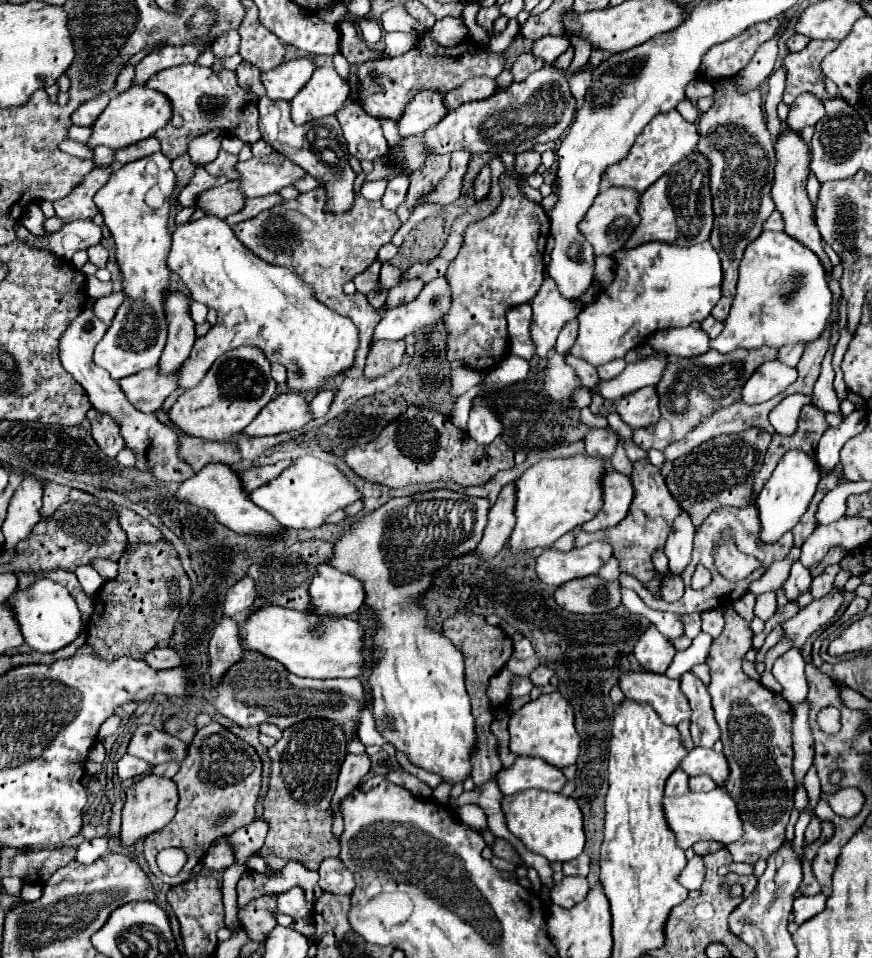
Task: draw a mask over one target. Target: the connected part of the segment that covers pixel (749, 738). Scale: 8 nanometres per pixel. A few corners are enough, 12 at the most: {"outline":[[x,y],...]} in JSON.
{"outline":[[732,607],[708,655],[710,697],[744,833],[768,859],[794,807],[792,707],[742,667]]}

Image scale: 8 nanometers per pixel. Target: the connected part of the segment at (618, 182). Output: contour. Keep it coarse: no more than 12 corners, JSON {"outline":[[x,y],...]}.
{"outline":[[676,109],[658,113],[608,167],[616,187],[644,193],[698,145]]}

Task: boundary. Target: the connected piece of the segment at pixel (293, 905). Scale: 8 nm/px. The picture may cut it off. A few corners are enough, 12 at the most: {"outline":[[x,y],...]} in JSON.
{"outline":[[298,887],[278,893],[278,911],[294,919],[310,917],[312,903]]}

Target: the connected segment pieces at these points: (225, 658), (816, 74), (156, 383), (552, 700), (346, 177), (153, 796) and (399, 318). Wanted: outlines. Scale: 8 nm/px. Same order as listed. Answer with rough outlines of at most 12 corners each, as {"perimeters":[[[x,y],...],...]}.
{"perimeters":[[[238,623],[216,625],[208,655],[210,677],[224,673],[244,655]],[[810,41],[782,59],[782,103],[802,93],[826,99],[820,61],[838,41]],[[158,367],[120,379],[128,401],[154,413],[176,389],[176,373]],[[540,695],[508,721],[510,751],[558,769],[578,759],[572,705]],[[258,103],[260,133],[316,177],[326,213],[354,205],[356,173],[334,115],[294,125],[290,105]],[[146,775],[126,791],[122,843],[172,821],[172,779]],[[444,277],[388,309],[374,339],[398,341],[434,327],[450,309]]]}

